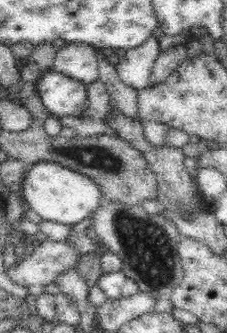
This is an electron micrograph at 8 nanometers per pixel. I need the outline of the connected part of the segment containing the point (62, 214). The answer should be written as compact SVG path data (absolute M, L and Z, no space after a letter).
M40 161L29 167L21 191L36 215L40 215L44 221L56 221L64 225L74 225L82 219L89 219L98 209L100 201L104 200L100 186L92 178L50 161Z

